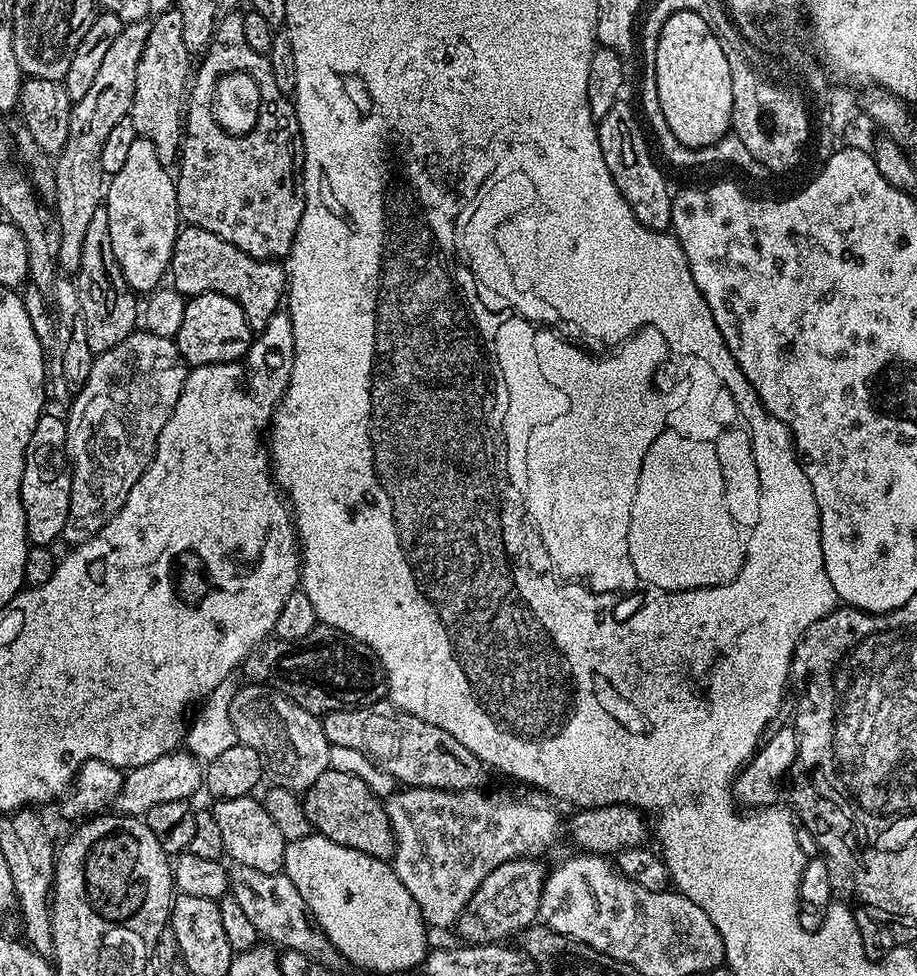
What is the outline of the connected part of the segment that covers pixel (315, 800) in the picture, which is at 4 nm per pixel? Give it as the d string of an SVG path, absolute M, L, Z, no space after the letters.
M329 767L304 789L302 799L306 818L310 818L313 829L319 835L330 838L330 842L338 842L338 846L358 850L375 860L388 862L395 857L396 839L384 809L385 801L374 795L362 778L354 778L354 774Z

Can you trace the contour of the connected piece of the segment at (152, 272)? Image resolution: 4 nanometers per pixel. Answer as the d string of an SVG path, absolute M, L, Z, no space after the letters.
M137 139L130 145L126 162L122 170L111 173L106 184L106 199L103 208L110 218L110 246L114 246L114 258L118 258L118 266L126 278L126 282L137 294L149 294L161 287L160 280L169 275L172 263L172 251L176 234L182 227L178 198L176 197L176 181L169 165L158 162L158 154L150 142Z

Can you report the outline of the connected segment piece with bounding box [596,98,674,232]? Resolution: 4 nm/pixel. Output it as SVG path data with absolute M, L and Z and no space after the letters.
M624 98L617 100L614 106L610 106L610 110L606 110L606 114L596 125L598 142L602 146L602 158L606 158L606 170L610 178L614 178L614 186L618 186L630 210L634 210L634 218L638 218L638 222L642 222L642 226L650 230L667 232L672 226L674 192L673 189L668 189L668 184L664 181L659 166L656 165L657 157L654 152L652 157L652 152L648 149L649 137L642 127L637 109L635 107L632 109L626 100Z

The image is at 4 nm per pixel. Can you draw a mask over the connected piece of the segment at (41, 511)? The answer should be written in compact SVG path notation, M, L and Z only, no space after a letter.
M41 414L40 417L38 418L38 422L34 426L34 434L30 434L30 442L26 446L26 454L24 455L24 473L22 474L22 490L20 491L20 497L22 498L22 506L24 507L24 517L26 518L26 530L28 531L28 543L29 545L34 545L34 544L43 544L45 546L52 546L55 545L55 540L57 539L58 541L63 537L64 535L64 527L66 526L66 522L68 521L68 511L70 510L70 494L72 493L72 470L70 467L70 461L68 459L68 426L67 423L63 419L60 420L56 416L48 416L49 414Z

